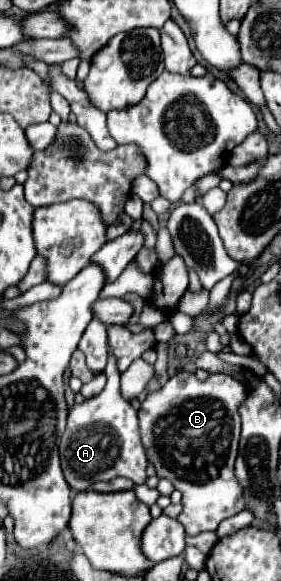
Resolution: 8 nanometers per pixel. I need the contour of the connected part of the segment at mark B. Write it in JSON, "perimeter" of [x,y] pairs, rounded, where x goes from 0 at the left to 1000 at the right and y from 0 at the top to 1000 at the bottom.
{"perimeter":[[[648,639],[605,649],[577,670],[527,676],[520,687],[498,690],[491,721],[505,766],[562,821],[598,824],[648,845],[655,880],[633,893],[669,921],[769,914],[783,897],[868,876],[854,831],[840,831],[833,818],[854,756],[847,701],[868,680],[883,680],[883,670],[819,645],[762,642],[740,645],[733,656],[705,656],[690,642]]]}

